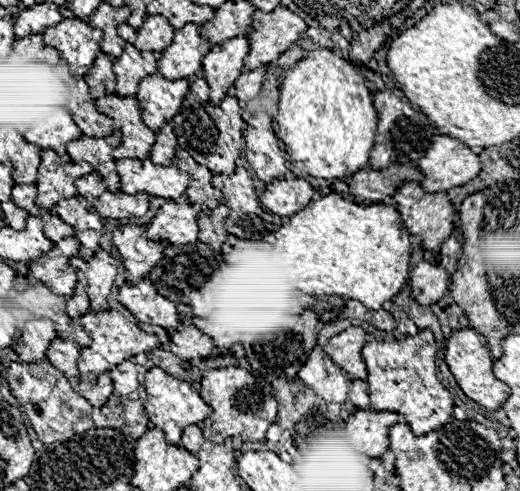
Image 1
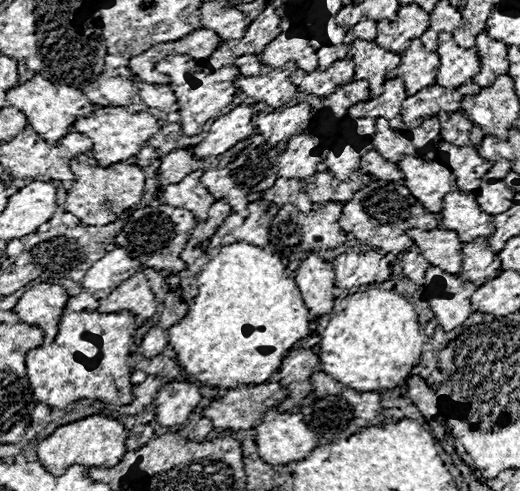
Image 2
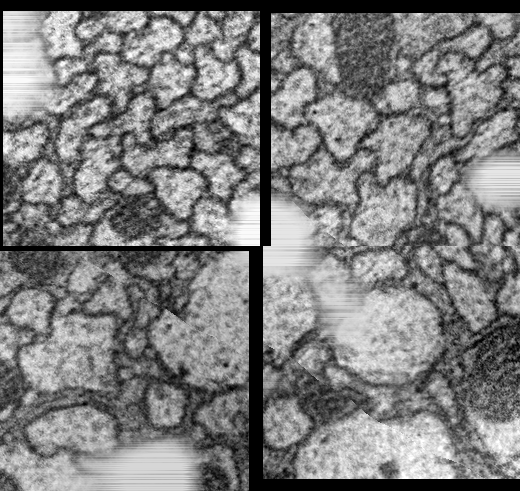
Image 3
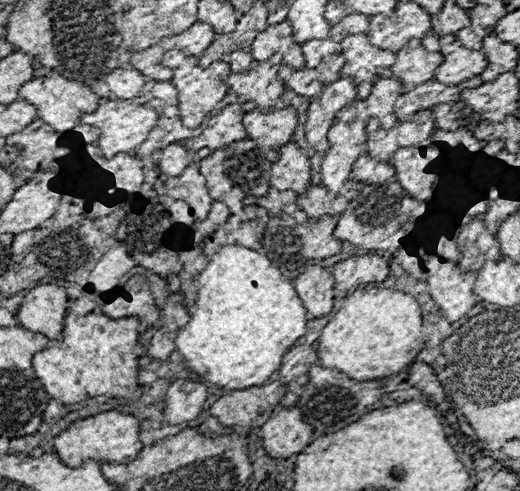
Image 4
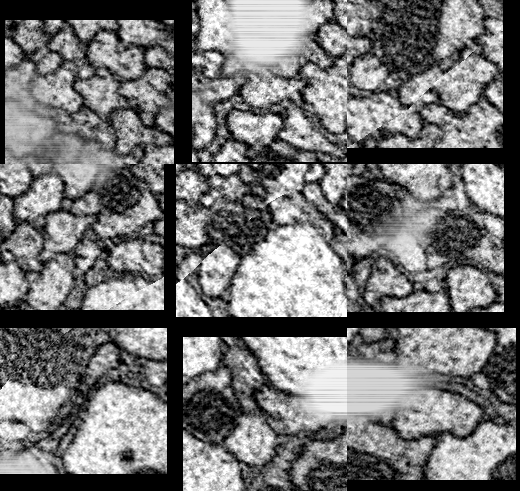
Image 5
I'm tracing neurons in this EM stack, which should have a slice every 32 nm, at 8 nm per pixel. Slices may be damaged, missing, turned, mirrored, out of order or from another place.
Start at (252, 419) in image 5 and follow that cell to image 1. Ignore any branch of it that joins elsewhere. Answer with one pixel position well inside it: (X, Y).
(450, 164)

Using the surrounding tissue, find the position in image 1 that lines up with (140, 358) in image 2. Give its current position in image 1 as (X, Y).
(397, 332)

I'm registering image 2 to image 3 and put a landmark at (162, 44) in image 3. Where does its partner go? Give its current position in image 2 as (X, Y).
(409, 31)

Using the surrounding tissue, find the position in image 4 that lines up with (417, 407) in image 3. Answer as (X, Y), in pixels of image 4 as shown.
(403, 397)

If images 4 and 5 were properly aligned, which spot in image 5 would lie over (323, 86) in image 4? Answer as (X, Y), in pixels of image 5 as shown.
(199, 93)

